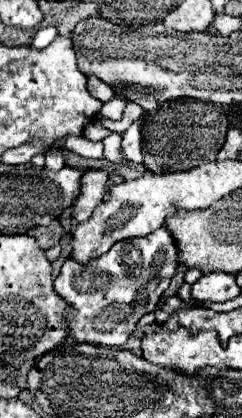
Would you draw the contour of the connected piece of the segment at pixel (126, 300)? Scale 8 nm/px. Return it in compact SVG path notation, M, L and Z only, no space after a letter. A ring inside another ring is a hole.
M165 226L149 236L117 242L107 254L89 260L89 264L77 264L77 260L67 258L61 268L61 274L55 278L55 292L75 308L73 316L69 316L71 338L97 346L123 346L127 338L135 332L137 322L157 306L159 298L169 288L169 282L177 272L179 264L177 258L179 258L177 242L173 240L173 234Z

